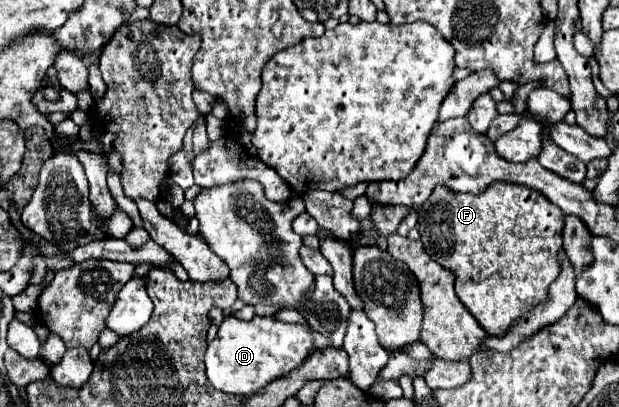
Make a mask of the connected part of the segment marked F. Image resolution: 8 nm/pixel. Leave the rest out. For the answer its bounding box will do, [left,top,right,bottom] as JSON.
[419,182,563,334]

